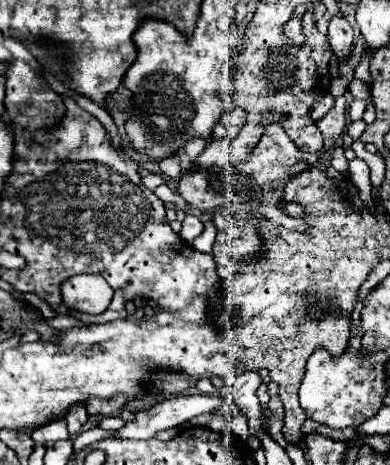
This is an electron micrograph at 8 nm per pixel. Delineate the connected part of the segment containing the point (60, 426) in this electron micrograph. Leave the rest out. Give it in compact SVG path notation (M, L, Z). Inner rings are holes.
M62 420L62 422L48 422L46 426L42 426L42 430L32 430L30 436L38 444L48 444L48 442L68 440L70 438L68 430L66 430L66 420Z

